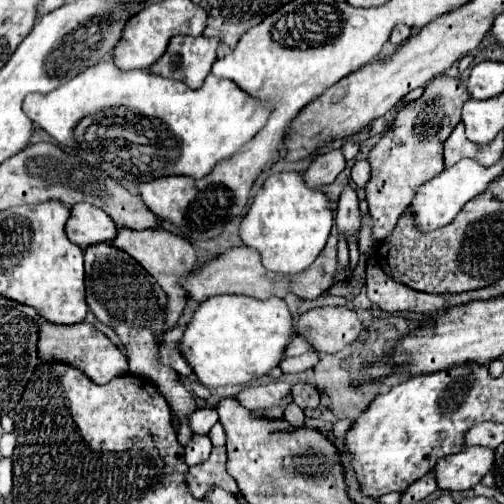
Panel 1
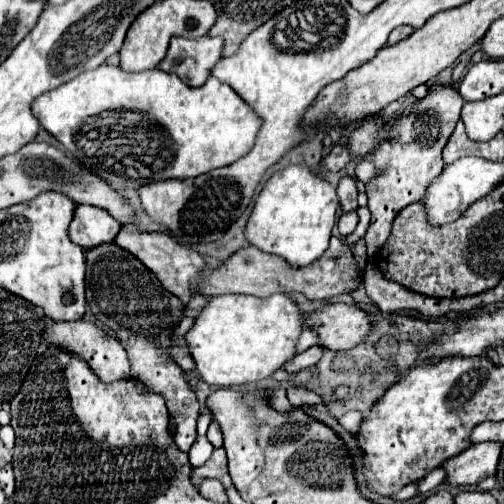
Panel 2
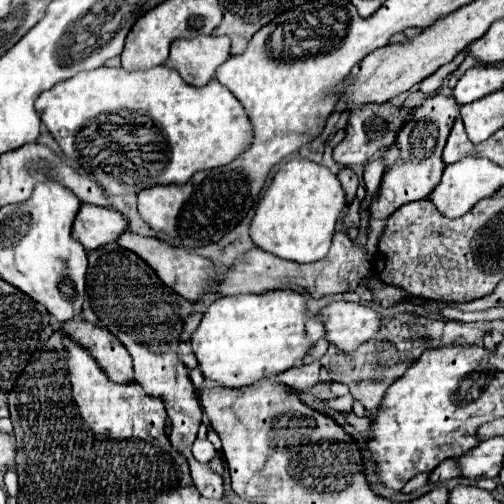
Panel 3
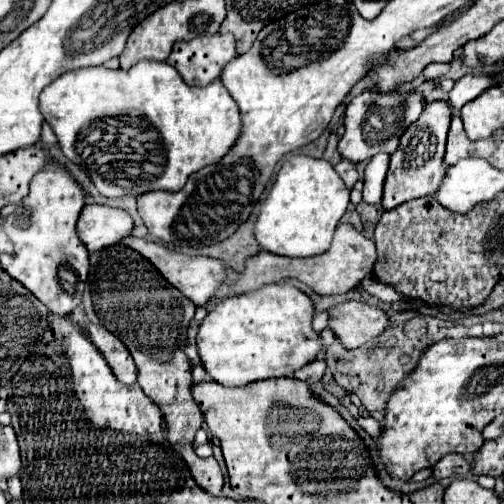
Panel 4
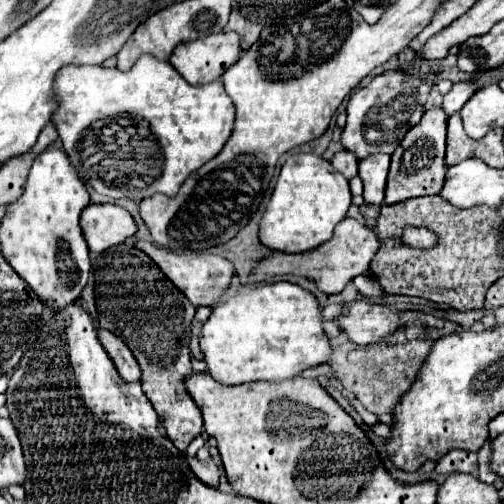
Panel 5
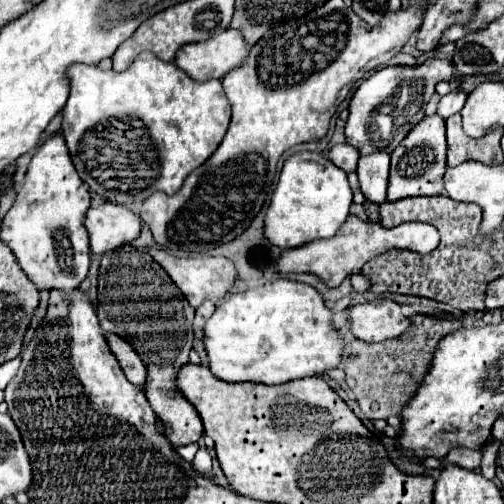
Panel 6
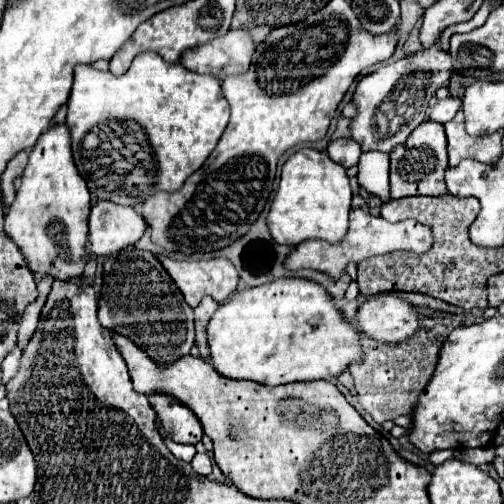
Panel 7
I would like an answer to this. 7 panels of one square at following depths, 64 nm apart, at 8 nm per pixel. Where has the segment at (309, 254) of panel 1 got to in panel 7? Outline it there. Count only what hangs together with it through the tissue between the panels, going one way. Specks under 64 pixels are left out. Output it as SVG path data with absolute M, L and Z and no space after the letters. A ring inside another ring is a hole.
M302 148L282 166L278 192L266 218L270 236L276 244L284 246L298 246L300 242L312 238L328 240L334 244L336 240L342 240L344 232L348 230L350 202L352 190L344 166L330 160L326 152Z

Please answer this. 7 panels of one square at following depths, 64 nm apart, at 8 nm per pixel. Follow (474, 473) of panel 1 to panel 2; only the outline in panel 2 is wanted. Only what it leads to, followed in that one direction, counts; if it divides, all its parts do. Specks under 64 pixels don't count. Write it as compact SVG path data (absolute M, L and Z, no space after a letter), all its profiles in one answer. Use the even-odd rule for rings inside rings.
M482 442L472 444L458 456L452 456L442 468L446 472L446 484L452 486L476 486L480 480L494 476L500 458L502 444Z

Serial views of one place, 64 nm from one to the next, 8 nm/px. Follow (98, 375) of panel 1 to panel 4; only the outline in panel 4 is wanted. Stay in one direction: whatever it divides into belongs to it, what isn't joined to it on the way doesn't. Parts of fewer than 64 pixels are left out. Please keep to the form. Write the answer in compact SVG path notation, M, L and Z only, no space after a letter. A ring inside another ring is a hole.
M86 324L84 332L86 332L88 340L100 350L100 354L104 356L112 374L116 376L116 380L122 384L134 384L136 366L134 366L134 360L132 360L128 348L124 348L124 344L112 332L108 332L104 326Z

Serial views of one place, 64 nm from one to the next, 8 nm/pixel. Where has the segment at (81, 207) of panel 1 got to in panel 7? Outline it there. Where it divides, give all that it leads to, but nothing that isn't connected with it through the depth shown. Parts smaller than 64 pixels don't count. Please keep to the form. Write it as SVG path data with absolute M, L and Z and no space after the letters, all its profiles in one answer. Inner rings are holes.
M96 202L90 218L90 252L96 256L110 256L126 246L132 246L146 232L146 222L130 206L118 206L114 202Z

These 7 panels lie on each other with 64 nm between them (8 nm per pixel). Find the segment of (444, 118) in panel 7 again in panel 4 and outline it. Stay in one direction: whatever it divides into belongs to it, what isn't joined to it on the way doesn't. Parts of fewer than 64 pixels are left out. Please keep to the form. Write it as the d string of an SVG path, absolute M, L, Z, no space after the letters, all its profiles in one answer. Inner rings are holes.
M466 74L466 76L462 76L454 84L454 88L450 90L450 94L448 94L450 106L458 110L464 104L468 104L470 100L478 98L484 90L488 90L488 88L492 88L496 84L494 78L496 76L492 76L492 74Z

